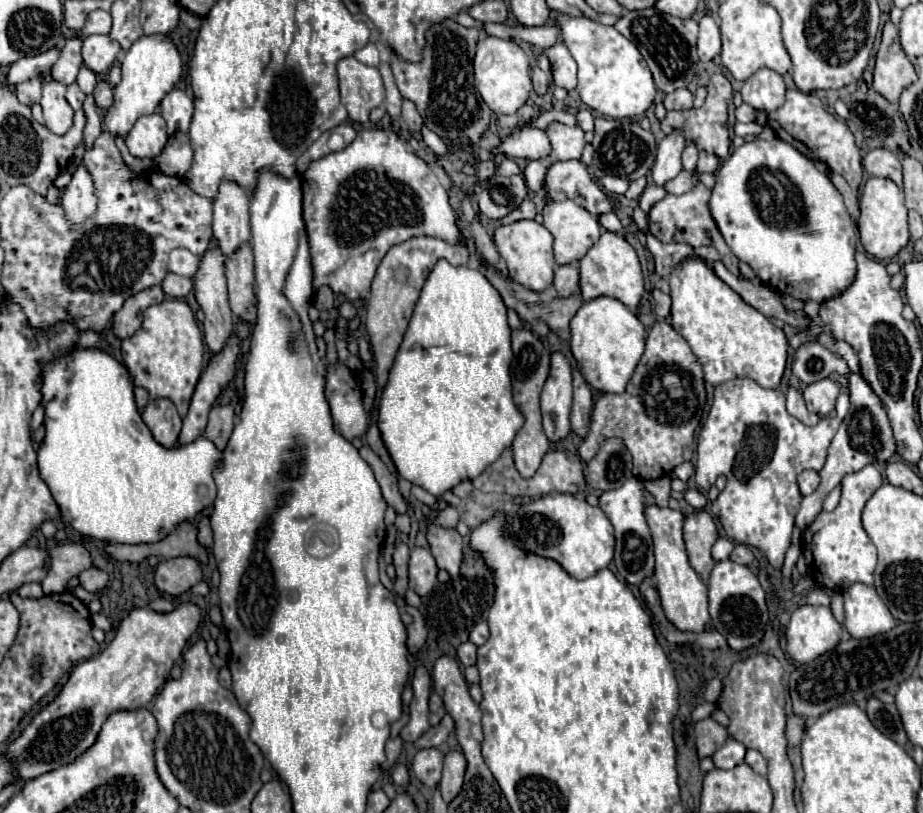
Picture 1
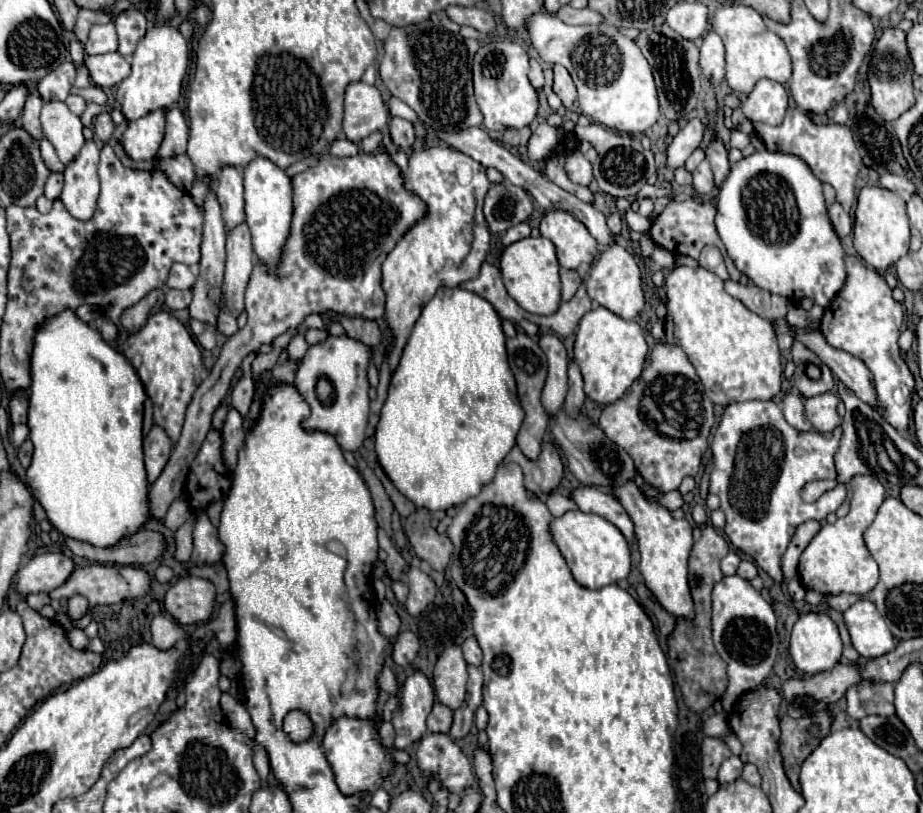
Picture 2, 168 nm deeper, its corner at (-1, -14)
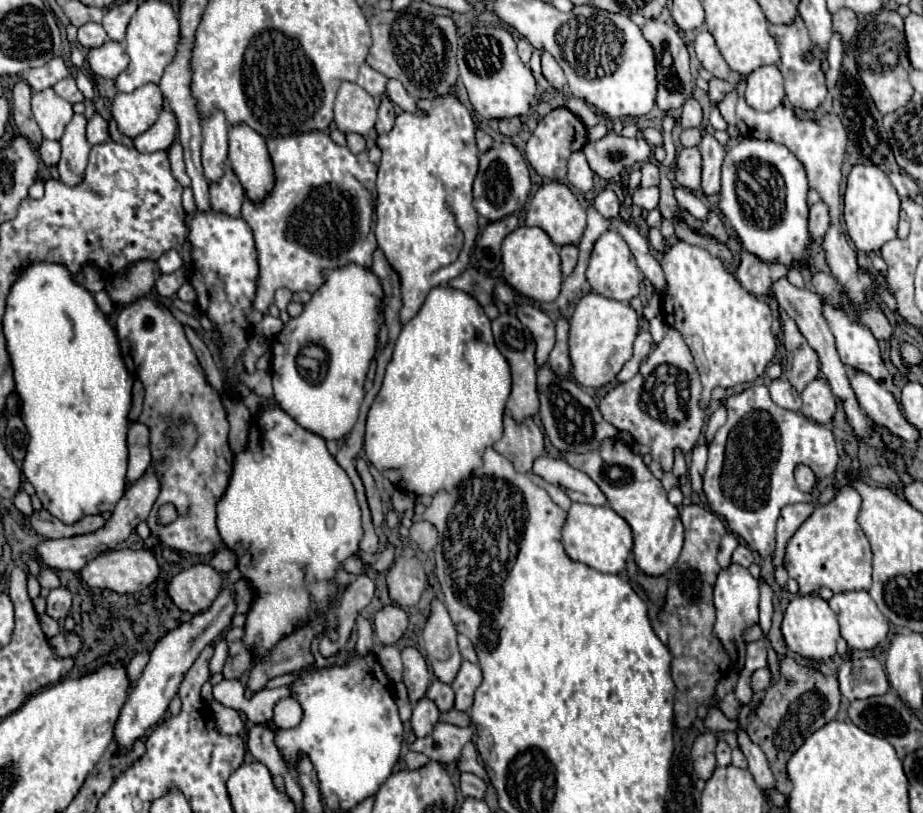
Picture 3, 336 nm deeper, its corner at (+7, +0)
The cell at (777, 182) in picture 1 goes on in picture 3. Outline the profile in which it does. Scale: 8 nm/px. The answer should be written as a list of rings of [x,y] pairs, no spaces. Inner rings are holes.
[[[743,138],[731,146],[723,162],[719,208],[739,234],[743,248],[757,258],[785,266],[809,260],[807,176],[803,164],[785,146],[757,138]]]

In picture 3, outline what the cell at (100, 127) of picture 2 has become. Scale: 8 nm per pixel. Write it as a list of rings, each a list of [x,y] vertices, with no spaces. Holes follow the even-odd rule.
[[[95,114],[89,122],[87,122],[87,140],[89,144],[103,144],[109,140],[109,132],[107,132],[107,122]]]

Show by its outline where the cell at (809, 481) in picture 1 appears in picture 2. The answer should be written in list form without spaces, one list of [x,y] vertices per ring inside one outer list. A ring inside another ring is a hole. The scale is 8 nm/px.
[[[817,480],[817,482],[807,482],[807,484],[803,486],[801,496],[803,496],[805,502],[815,502],[815,500],[819,500],[827,490],[831,490],[831,488],[835,488],[835,486],[837,486],[837,480]]]

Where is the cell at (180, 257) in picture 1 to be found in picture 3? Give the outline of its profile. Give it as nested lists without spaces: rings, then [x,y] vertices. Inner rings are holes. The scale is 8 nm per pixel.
[[[167,250],[159,260],[157,260],[159,268],[163,274],[171,274],[175,270],[179,270],[183,266],[183,260],[181,260],[181,254],[177,250]]]

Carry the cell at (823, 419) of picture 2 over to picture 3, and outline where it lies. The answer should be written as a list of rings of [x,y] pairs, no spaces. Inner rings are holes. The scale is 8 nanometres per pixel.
[[[815,378],[803,392],[801,392],[801,412],[819,422],[829,424],[835,414],[835,396],[825,378]]]

